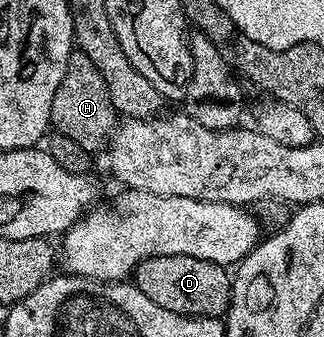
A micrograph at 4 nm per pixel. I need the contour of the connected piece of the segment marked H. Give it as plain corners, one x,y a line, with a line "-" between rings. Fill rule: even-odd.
79,52
69,56
62,84
58,84
58,92
54,92
50,116
50,126
55,133
70,136
70,140
82,144
82,148
89,152
103,151
107,147
118,125
118,115
110,100
110,92
106,92
106,80
102,80
98,68
94,68
90,56

